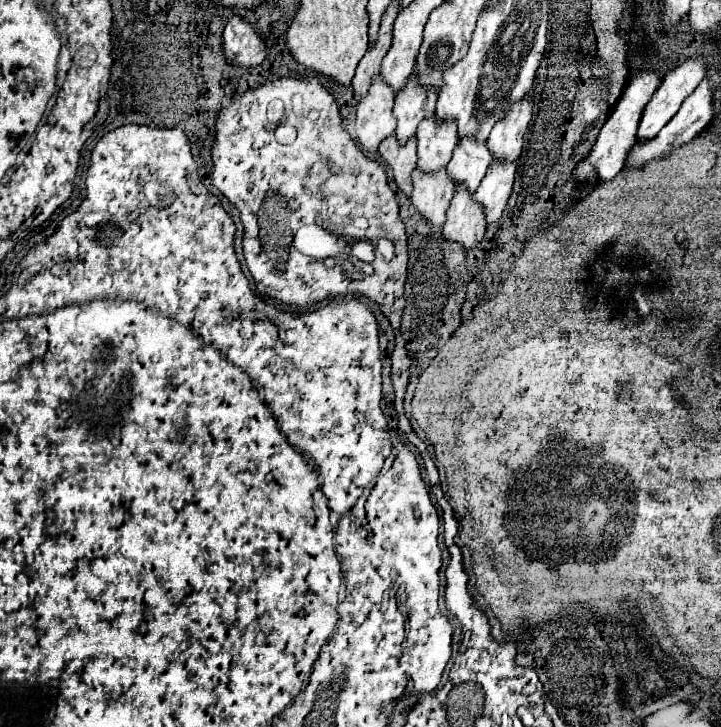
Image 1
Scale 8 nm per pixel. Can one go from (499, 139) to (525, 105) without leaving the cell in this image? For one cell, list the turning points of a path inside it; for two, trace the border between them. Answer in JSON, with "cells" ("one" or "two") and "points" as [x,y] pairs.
{"cells":"one","points":[[504,145],[516,126]]}

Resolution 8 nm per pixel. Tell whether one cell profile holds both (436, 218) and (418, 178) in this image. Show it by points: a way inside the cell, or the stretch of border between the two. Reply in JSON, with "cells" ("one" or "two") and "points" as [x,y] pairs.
{"cells":"one","points":[[429,196]]}

